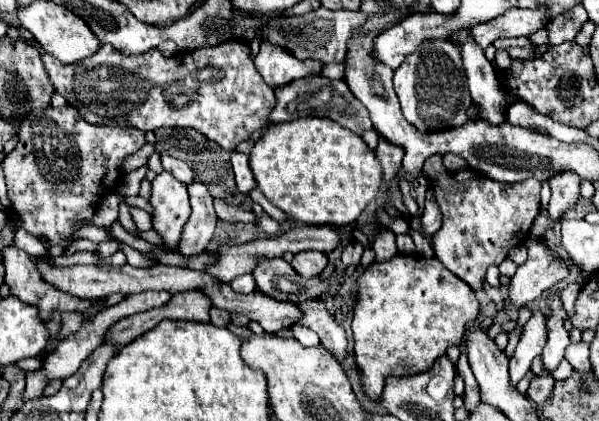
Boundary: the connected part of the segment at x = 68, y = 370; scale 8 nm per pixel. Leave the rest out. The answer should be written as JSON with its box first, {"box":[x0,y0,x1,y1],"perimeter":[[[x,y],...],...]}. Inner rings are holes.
{"box":[24,292,168,400],"perimeter":[[[142,292],[142,294],[136,294],[136,296],[126,296],[122,302],[110,306],[110,308],[104,308],[102,312],[98,312],[94,318],[86,320],[82,316],[82,312],[62,312],[62,330],[58,334],[58,340],[56,340],[56,346],[52,350],[52,354],[46,356],[44,360],[44,366],[42,370],[38,372],[28,372],[28,392],[24,392],[24,398],[26,400],[34,400],[34,398],[40,398],[42,396],[42,390],[44,386],[50,382],[50,380],[64,380],[68,376],[72,376],[80,364],[92,354],[94,348],[100,346],[100,340],[104,338],[104,332],[120,318],[124,316],[130,316],[130,314],[136,314],[136,312],[144,312],[148,308],[158,308],[158,306],[164,306],[164,302],[168,302],[168,292]]]}

